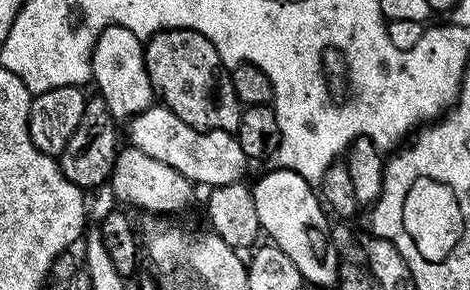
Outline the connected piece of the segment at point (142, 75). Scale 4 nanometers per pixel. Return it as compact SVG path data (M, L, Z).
M110 24L96 38L96 46L90 55L90 75L92 77L92 84L98 87L95 88L97 95L104 98L108 110L112 110L115 121L129 122L135 116L141 114L145 108L149 108L155 103L156 93L152 82L148 78L148 70L144 62L143 41L136 34L132 34L132 30L124 30L124 26Z

